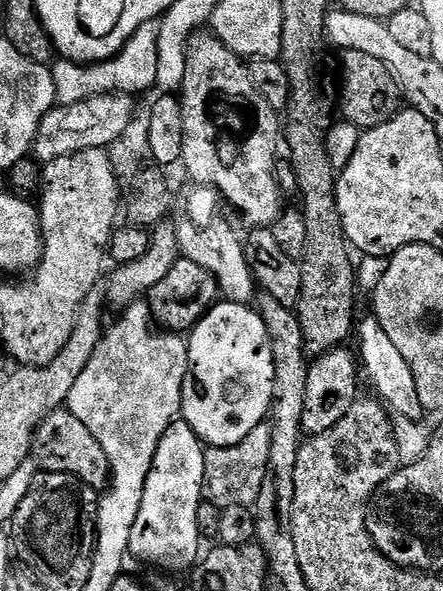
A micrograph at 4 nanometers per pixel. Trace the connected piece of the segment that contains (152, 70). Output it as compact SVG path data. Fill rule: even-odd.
M157 18L140 25L122 50L114 58L107 59L103 63L83 65L74 60L57 60L51 66L51 75L57 89L57 100L63 105L74 104L105 91L115 90L118 86L124 85L122 87L128 89L131 83L135 83L142 89L150 87L152 89L156 85L161 23L161 20ZM117 83L122 85L117 85Z

